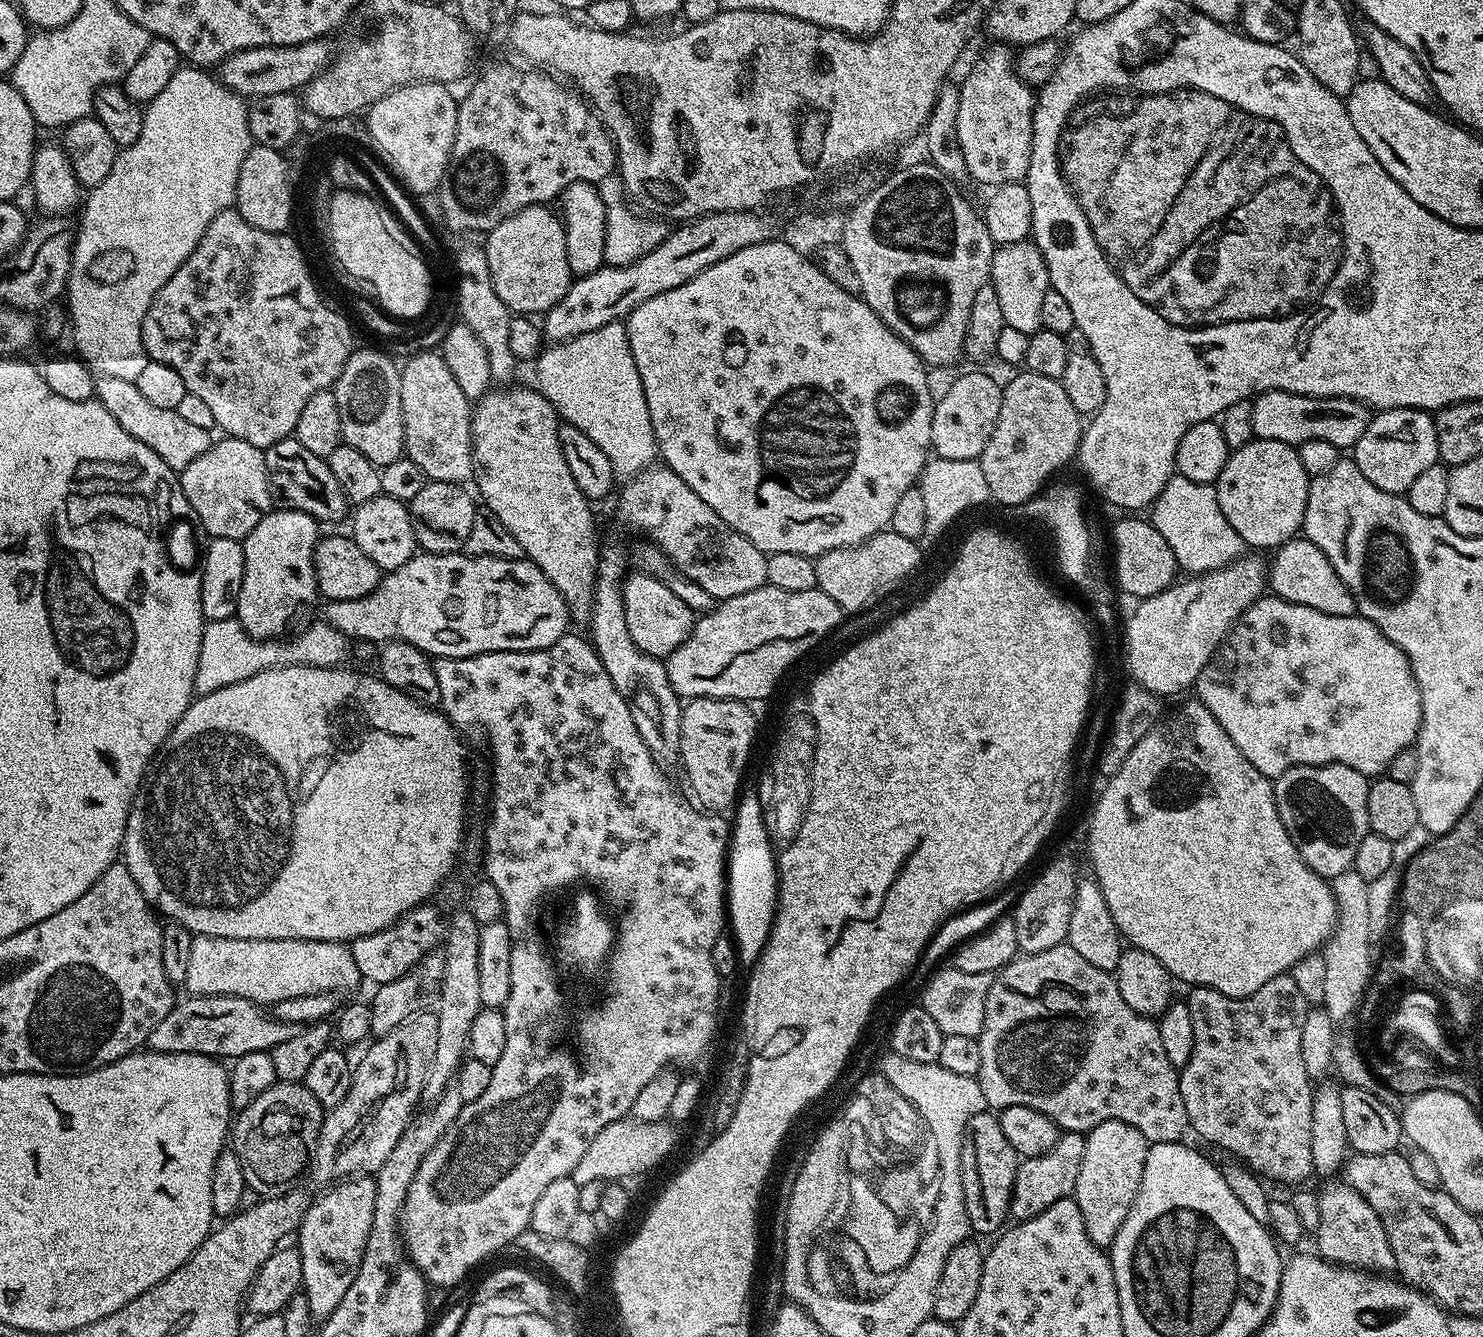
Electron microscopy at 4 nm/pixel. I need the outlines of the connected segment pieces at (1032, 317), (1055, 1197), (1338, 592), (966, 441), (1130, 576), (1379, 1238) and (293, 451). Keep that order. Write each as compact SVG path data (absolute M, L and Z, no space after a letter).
M1031 239L1013 244L1001 244L992 253L992 274L990 286L998 294L1005 325L1020 330L1027 336L1041 331L1042 297L1050 287L1046 262Z
M1064 1132L1046 1154L1021 1159L1014 1178L1011 1219L1016 1222L1033 1220L1059 1200L1069 1199L1076 1190L1078 1170L1082 1170L1082 1154L1086 1154L1085 1133Z
M1293 538L1287 540L1281 548L1275 549L1276 556L1270 560L1270 567L1266 572L1266 584L1271 595L1292 602L1298 606L1308 606L1310 610L1322 610L1322 614L1334 614L1335 616L1357 615L1356 603L1346 590L1342 578L1330 566L1330 558L1314 546L1307 538Z
M982 370L960 376L944 393L939 393L932 410L932 452L941 460L979 460L994 426L998 422L998 410L1002 410L1003 387L1000 387Z
M1124 519L1128 520L1120 520L1113 526L1112 544L1110 540L1111 555L1116 555L1114 583L1121 593L1124 591L1126 595L1136 596L1137 601L1142 601L1171 588L1177 579L1178 567L1174 551L1167 545L1166 539L1155 529L1152 523L1147 519Z
M1347 1182L1328 1184L1319 1189L1318 1226L1314 1233L1315 1251L1320 1259L1345 1268L1361 1270L1395 1269L1394 1250L1390 1250L1390 1238L1386 1238L1386 1230L1378 1218L1376 1211L1365 1199L1362 1199Z
M295 438L274 442L274 446L263 449L263 453L268 484L272 487L273 497L283 507L310 514L316 521L325 525L336 524L344 515L344 519L349 515L350 505L346 494L342 486L338 486L338 478L330 474L330 466L325 457L310 454L310 450L306 450L306 446L302 446L302 442Z

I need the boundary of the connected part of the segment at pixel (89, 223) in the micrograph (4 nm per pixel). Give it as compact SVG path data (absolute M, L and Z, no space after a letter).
M184 66L174 74L174 78L170 78L166 90L162 90L162 94L155 96L151 104L147 105L142 134L138 136L138 142L117 151L116 161L110 174L98 187L91 189L83 201L84 218L80 222L80 233L74 236L72 244L72 268L69 271L66 287L66 307L70 317L70 338L72 336L73 342L76 343L75 355L83 360L97 377L109 376L136 381L138 374L142 374L142 370L149 361L148 352L144 348L144 319L150 306L156 300L158 290L162 290L162 286L170 282L170 278L182 266L182 262L190 258L198 242L202 242L202 236L206 234L210 222L214 222L218 214L229 211L236 203L238 174L242 170L242 162L246 162L246 154L254 147L248 121L249 105L245 97L224 87L219 79L212 77L211 80L208 75L207 71L199 67Z

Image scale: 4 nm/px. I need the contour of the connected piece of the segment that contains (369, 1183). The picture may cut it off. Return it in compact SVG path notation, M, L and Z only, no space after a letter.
M345 1178L333 1183L329 1192L313 1199L304 1209L298 1229L302 1262L302 1291L313 1317L327 1318L338 1310L346 1290L358 1278L370 1226L374 1226L376 1181L372 1178Z

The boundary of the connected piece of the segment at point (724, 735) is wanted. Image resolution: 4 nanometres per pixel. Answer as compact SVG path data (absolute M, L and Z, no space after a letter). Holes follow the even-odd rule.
M696 699L683 705L680 714L680 764L701 809L712 814L731 809L737 801L743 780L736 772L746 772L755 743L748 736L758 736L756 718L747 703L738 700ZM724 764L724 776L716 776Z

